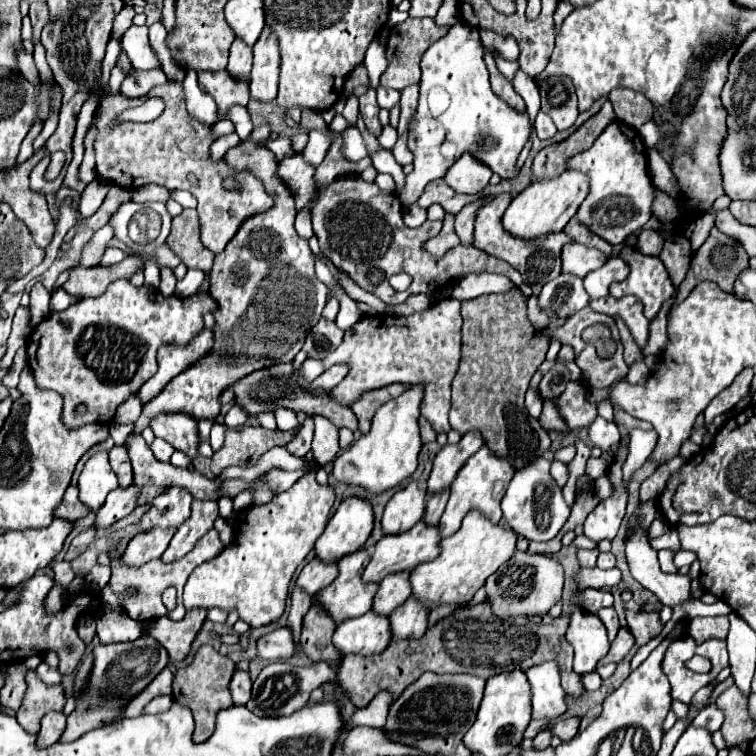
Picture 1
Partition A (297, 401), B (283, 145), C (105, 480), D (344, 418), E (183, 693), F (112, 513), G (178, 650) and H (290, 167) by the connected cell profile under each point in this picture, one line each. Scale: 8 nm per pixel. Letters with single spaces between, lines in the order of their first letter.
A D
B
C
E
F
G
H

